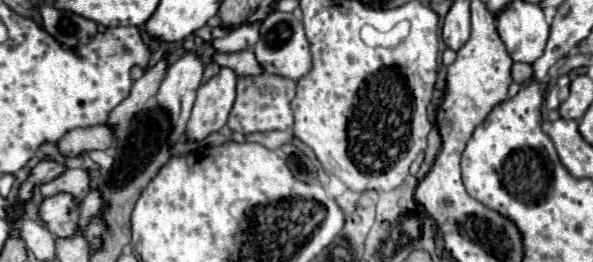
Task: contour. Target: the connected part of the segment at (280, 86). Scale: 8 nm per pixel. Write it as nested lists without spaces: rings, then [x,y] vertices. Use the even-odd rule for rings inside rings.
[[[240,76],[236,84],[236,100],[228,118],[228,128],[232,132],[252,134],[252,132],[270,132],[270,130],[290,130],[294,124],[294,116],[290,110],[290,102],[296,94],[296,82],[274,76]]]

